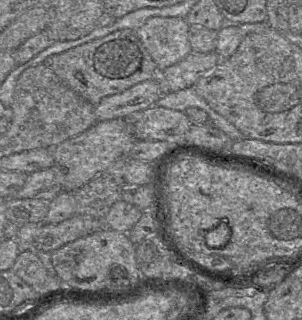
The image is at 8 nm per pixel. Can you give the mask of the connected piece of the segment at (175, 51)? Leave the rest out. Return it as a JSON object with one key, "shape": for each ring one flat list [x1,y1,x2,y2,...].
{"shape":[[150,17,136,32,139,40,156,63,159,71,176,64,192,52,188,39,189,23,180,17]]}

